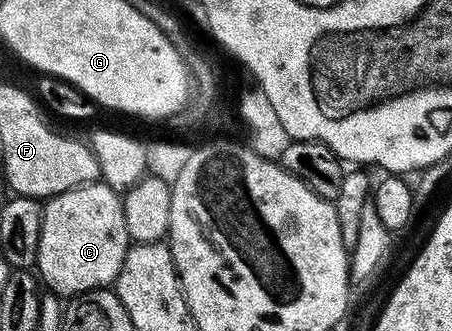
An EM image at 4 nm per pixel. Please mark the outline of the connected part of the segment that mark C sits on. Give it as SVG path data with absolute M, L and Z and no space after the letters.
M104 183L80 185L71 191L48 198L41 211L41 234L37 252L36 272L39 281L48 292L56 293L62 299L80 297L92 289L104 289L116 282L121 274L123 259L130 247L125 203L122 194Z

